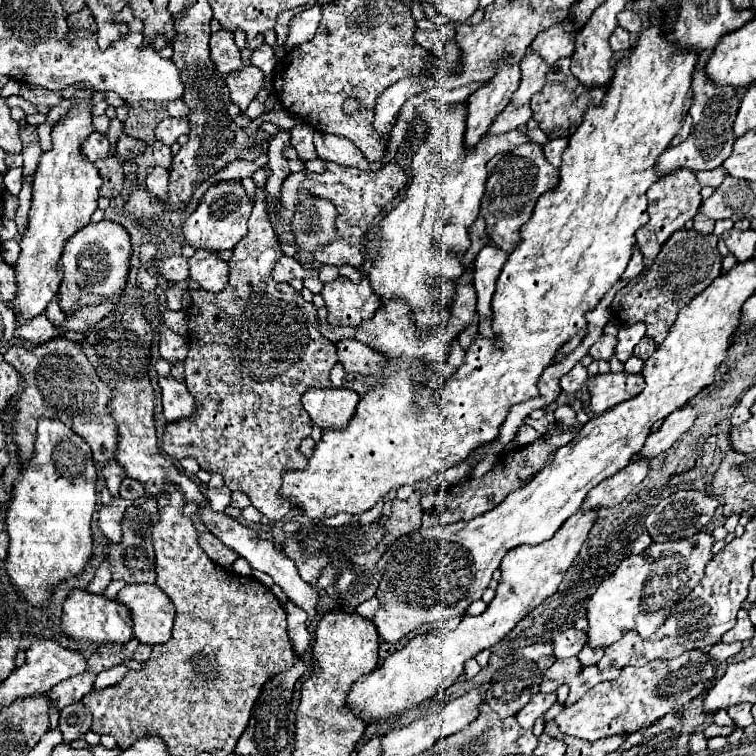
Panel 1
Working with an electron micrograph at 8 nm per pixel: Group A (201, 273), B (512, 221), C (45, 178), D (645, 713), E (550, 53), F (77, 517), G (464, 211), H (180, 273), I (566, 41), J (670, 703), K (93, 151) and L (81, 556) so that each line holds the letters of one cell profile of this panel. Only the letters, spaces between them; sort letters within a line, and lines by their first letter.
A
B
C
D J
E I
F L
G
H
K

